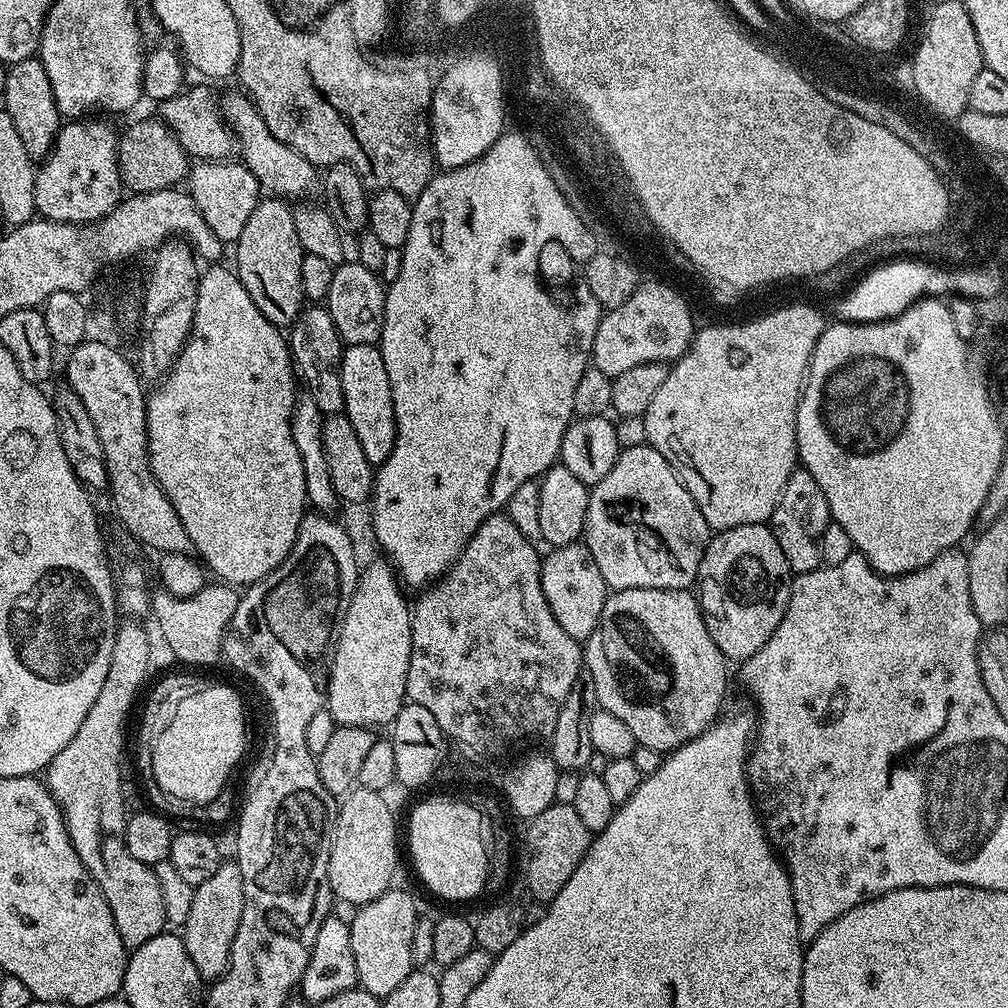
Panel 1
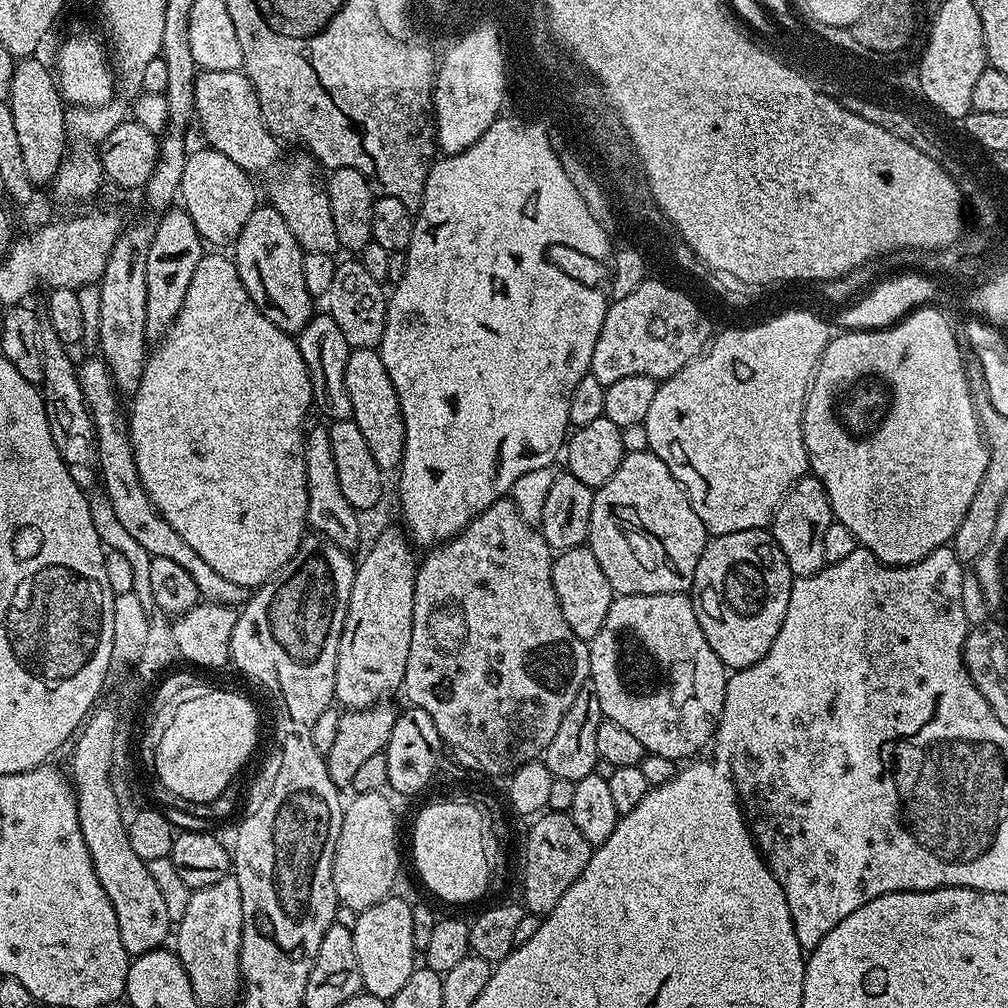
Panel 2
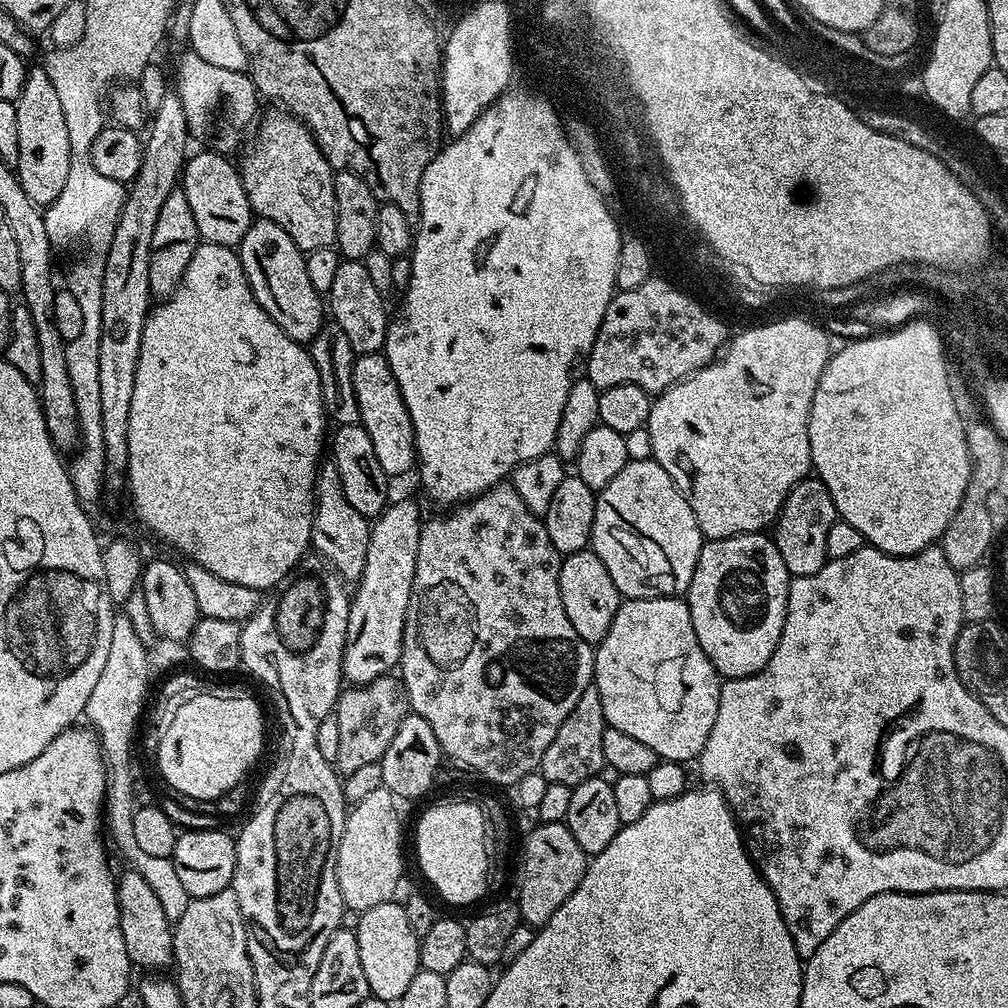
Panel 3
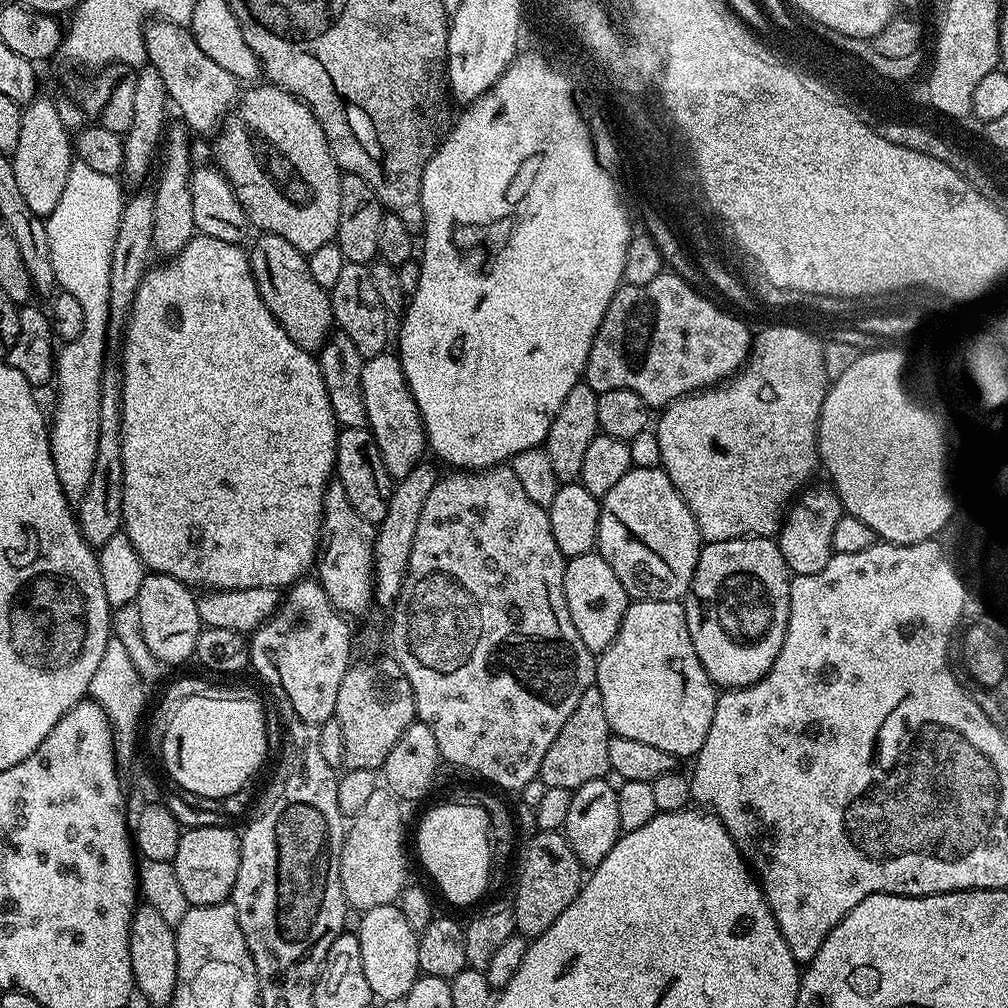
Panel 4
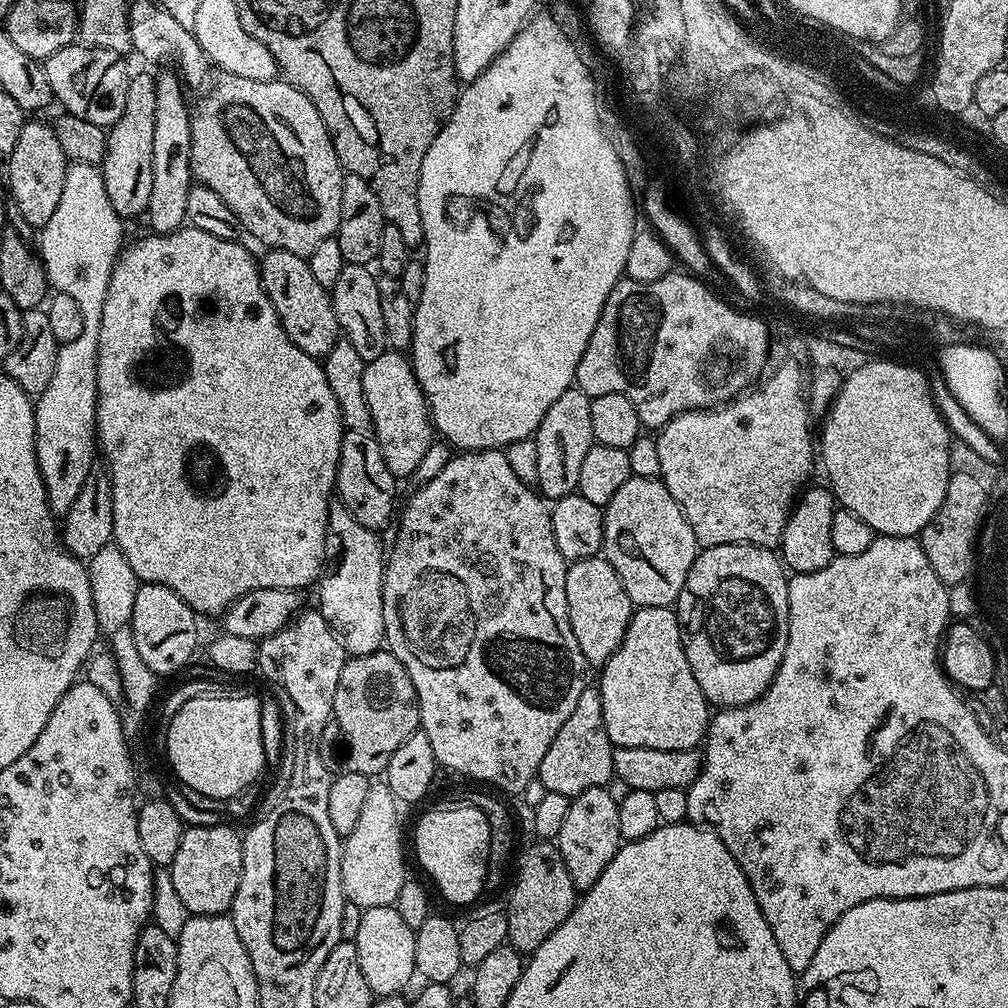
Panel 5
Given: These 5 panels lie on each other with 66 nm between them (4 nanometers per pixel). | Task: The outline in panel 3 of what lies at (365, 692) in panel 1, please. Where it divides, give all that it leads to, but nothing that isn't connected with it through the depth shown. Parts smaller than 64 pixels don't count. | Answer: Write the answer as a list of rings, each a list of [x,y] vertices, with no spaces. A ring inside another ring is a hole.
[[[393,499],[388,507],[371,521],[366,546],[366,566],[360,579],[355,581],[348,606],[348,621],[344,635],[344,667],[342,676],[349,685],[369,684],[374,678],[387,676],[400,663],[404,649],[406,610],[410,606],[410,594],[414,586],[414,566],[418,562],[418,538],[422,527],[420,508],[412,500]]]

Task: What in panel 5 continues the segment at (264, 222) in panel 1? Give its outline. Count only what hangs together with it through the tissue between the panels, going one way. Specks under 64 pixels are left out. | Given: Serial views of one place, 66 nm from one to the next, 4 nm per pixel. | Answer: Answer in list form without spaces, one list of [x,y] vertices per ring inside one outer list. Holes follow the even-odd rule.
[[[274,248],[265,251],[265,253],[265,256],[261,255],[258,260],[260,281],[270,298],[270,302],[274,306],[274,310],[278,314],[278,318],[282,322],[282,330],[286,330],[290,342],[294,342],[294,346],[298,346],[298,350],[302,350],[306,354],[317,358],[328,356],[330,350],[334,350],[334,346],[342,338],[338,314],[334,314],[334,302],[332,301],[331,291],[324,288],[322,282],[318,282],[314,278],[314,273],[310,271],[310,266],[305,257],[298,254],[290,254],[281,248]]]

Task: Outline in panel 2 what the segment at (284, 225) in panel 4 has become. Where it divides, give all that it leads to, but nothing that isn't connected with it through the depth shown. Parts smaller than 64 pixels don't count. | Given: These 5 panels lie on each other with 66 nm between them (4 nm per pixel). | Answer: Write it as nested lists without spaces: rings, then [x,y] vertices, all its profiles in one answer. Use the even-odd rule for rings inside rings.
[[[303,155],[296,156],[288,165],[283,165],[284,173],[268,188],[267,203],[274,210],[278,210],[278,214],[282,214],[282,222],[290,226],[290,234],[294,234],[305,252],[339,253],[341,247],[338,230],[334,230],[334,214],[330,214],[330,198],[322,179],[321,165],[317,164],[311,155]]]

